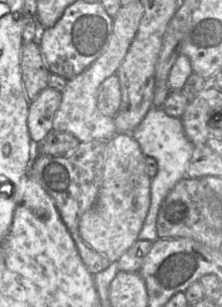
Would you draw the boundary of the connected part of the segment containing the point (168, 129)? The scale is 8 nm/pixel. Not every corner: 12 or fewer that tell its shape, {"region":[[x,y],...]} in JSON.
{"region":[[151,107],[131,133],[158,164],[138,240],[158,239],[160,206],[194,145],[181,118]]}

